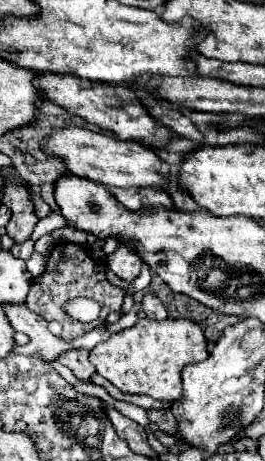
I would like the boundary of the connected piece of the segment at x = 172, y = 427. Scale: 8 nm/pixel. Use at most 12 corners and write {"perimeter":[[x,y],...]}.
{"perimeter":[[149,409],[149,421],[163,433],[177,435],[177,419],[169,409]]}

